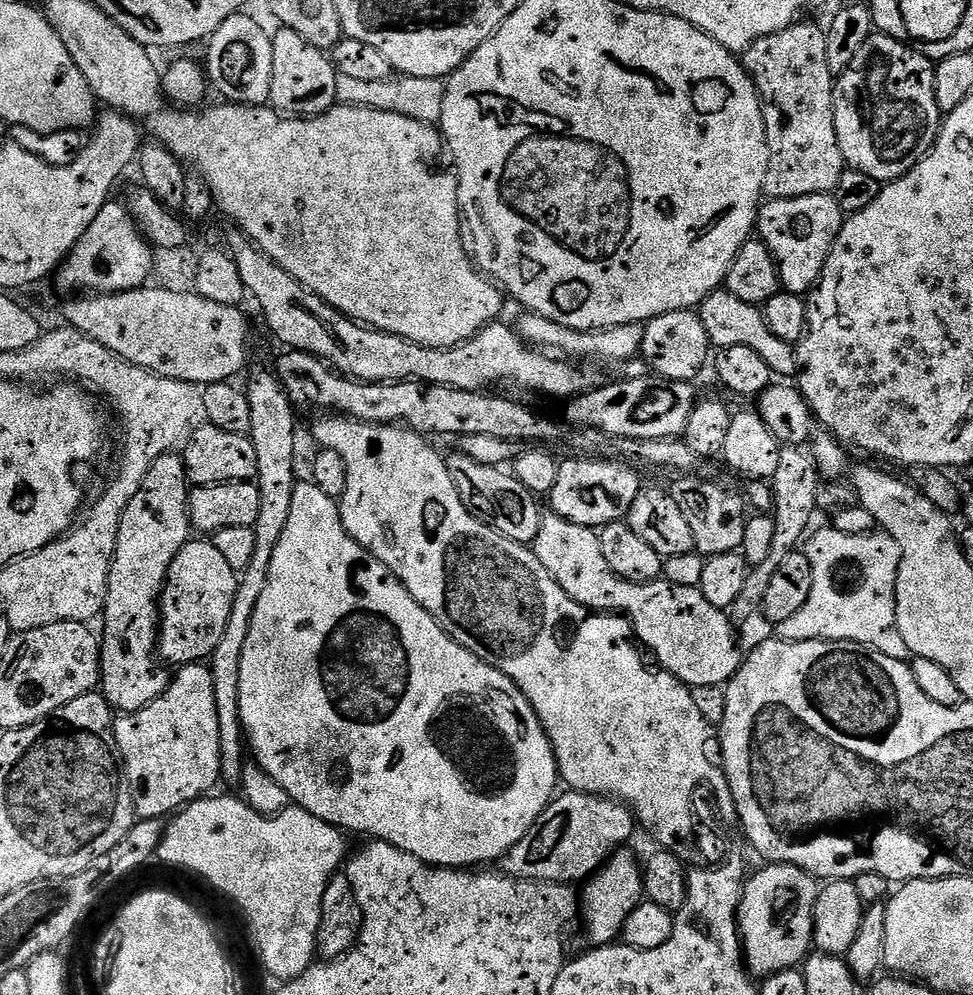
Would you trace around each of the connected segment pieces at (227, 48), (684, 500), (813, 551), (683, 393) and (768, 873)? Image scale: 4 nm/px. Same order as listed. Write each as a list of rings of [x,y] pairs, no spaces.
[[[245,14],[226,18],[207,41],[206,74],[213,89],[221,92],[225,101],[249,106],[264,106],[272,99],[270,78],[274,74],[272,36],[256,20]]]
[[[680,478],[676,485],[670,488],[674,502],[678,502],[682,514],[686,514],[686,523],[690,525],[690,531],[694,533],[694,549],[697,553],[701,552],[701,557],[707,558],[726,554],[727,552],[737,551],[742,542],[742,534],[746,534],[746,522],[748,516],[744,508],[746,504],[743,499],[740,500],[728,488],[723,488],[720,484],[711,484],[708,480],[688,480],[692,478]]]
[[[831,526],[818,528],[807,537],[802,548],[810,558],[810,570],[814,570],[810,598],[806,598],[806,606],[802,606],[794,618],[786,618],[786,622],[775,625],[775,635],[781,640],[794,642],[849,640],[890,658],[907,661],[910,653],[896,625],[898,542],[883,530],[855,536],[842,534]]]
[[[655,374],[633,380],[620,378],[617,381],[617,384],[604,382],[598,388],[573,396],[567,401],[568,409],[565,410],[563,419],[569,425],[577,424],[577,429],[597,430],[607,437],[616,436],[615,438],[620,440],[675,440],[683,437],[698,399],[695,383],[686,380],[665,380]]]
[[[765,863],[756,873],[747,877],[738,909],[738,923],[746,967],[753,977],[767,978],[775,972],[787,972],[803,965],[813,947],[815,904],[818,881],[815,876],[792,864]]]

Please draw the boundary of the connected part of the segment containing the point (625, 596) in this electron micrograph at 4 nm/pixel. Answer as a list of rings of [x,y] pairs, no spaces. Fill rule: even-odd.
[[[555,514],[545,515],[540,521],[534,551],[538,562],[546,566],[550,578],[554,578],[554,582],[558,582],[558,586],[562,586],[562,590],[566,590],[566,594],[574,598],[574,602],[596,614],[619,614],[627,618],[635,639],[649,653],[652,651],[656,655],[655,663],[671,676],[678,677],[689,688],[727,685],[732,675],[740,668],[742,651],[740,652],[739,646],[736,645],[736,632],[732,629],[733,617],[725,609],[710,606],[710,602],[706,602],[706,598],[700,593],[699,587],[693,585],[691,588],[688,584],[671,584],[668,578],[661,578],[649,584],[635,584],[618,578],[618,574],[614,574],[614,570],[606,566],[606,557],[602,554],[602,542],[597,529],[566,522],[566,518]]]

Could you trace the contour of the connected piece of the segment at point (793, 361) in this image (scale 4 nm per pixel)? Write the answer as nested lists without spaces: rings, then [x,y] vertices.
[[[717,290],[708,295],[704,303],[699,305],[698,315],[700,321],[706,326],[709,345],[717,349],[730,346],[750,346],[750,350],[756,351],[777,377],[792,378],[799,373],[796,348],[787,344],[782,338],[778,338],[778,334],[774,334],[763,311],[757,305],[742,302],[742,298],[734,298],[734,294],[726,290]]]

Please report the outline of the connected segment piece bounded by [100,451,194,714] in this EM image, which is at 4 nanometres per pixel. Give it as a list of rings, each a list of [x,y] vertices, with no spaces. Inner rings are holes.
[[[175,451],[162,454],[148,471],[138,494],[130,500],[120,523],[118,546],[114,552],[108,594],[104,603],[102,621],[104,632],[100,642],[100,684],[102,695],[117,713],[127,714],[142,710],[146,705],[154,703],[168,689],[170,672],[158,659],[158,633],[160,631],[160,598],[164,590],[164,581],[168,579],[168,571],[176,555],[186,546],[193,535],[192,518],[188,515],[188,498],[190,481],[188,467],[184,465],[183,455]]]

